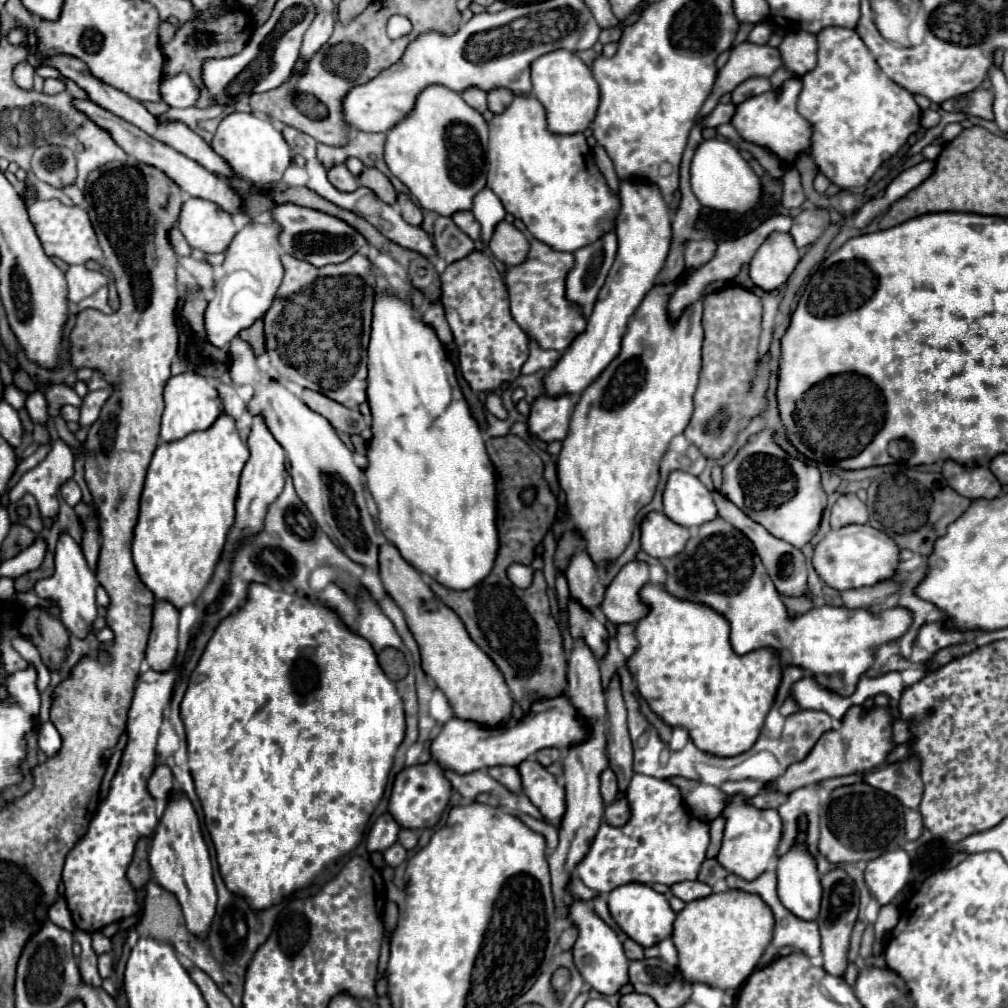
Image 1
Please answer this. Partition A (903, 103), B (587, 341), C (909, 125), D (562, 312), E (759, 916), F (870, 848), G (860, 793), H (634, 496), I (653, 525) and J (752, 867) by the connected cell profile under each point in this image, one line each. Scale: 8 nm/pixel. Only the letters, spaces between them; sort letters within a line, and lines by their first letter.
A C
B
D
E
F G
H
I
J

